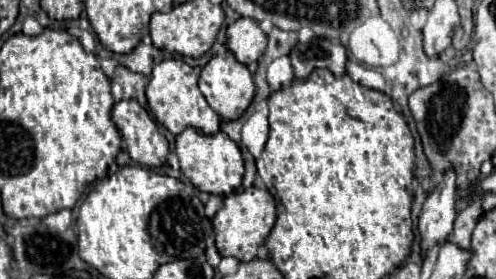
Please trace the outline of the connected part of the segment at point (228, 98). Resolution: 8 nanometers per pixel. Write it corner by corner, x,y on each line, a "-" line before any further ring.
230,51
222,53
222,55
214,55
206,67
202,69
200,75
200,83
198,83
202,95
206,97
208,105
226,121
234,121
238,117
242,117
242,113
248,109
248,105
254,101
254,81
252,81
252,73
248,71
246,65
238,63
234,59
234,55

